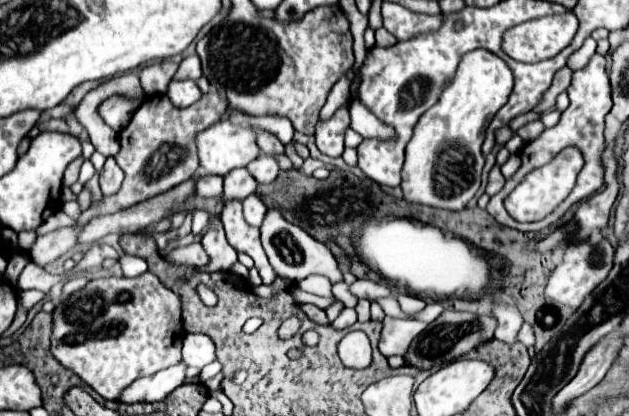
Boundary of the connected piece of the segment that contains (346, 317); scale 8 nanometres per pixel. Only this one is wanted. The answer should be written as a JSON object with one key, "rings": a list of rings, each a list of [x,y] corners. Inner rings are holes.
{"rings":[[[345,309],[345,311],[331,323],[331,327],[333,327],[333,329],[347,329],[347,327],[351,327],[355,321],[357,321],[355,309]]]}

